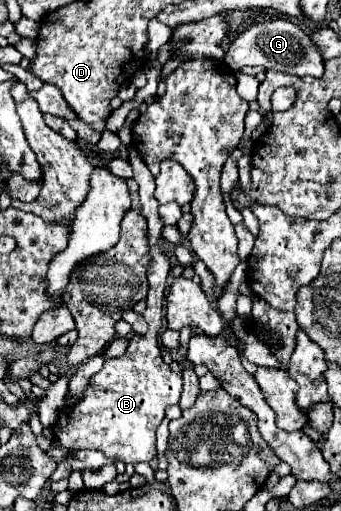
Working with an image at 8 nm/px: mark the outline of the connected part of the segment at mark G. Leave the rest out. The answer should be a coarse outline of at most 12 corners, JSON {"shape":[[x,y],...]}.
{"shape":[[284,17],[250,25],[230,43],[234,71],[260,65],[322,77],[324,57]]}

